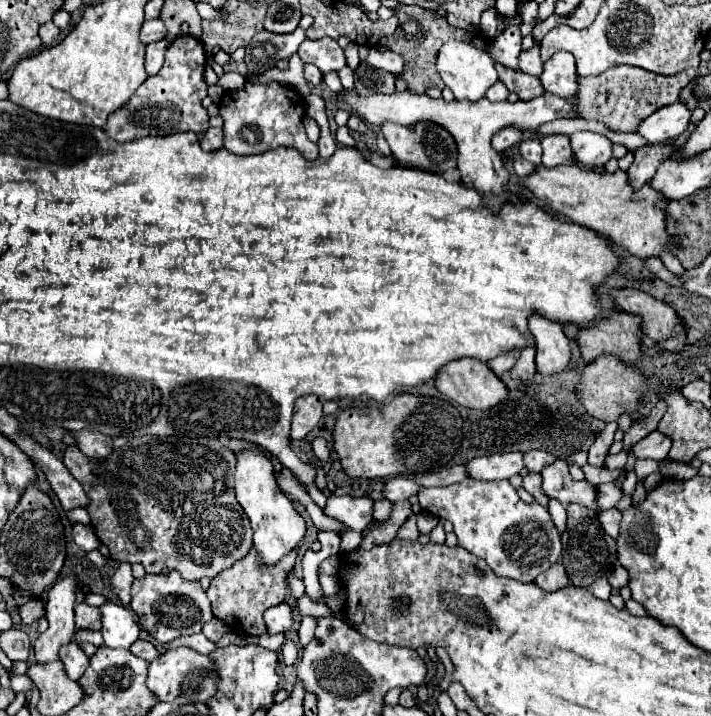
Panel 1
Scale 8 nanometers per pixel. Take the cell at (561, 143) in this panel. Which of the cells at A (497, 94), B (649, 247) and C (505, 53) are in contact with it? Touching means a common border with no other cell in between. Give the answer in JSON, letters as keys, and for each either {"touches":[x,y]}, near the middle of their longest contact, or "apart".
{"A":"apart","B":{"touches":[556,165]},"C":"apart"}

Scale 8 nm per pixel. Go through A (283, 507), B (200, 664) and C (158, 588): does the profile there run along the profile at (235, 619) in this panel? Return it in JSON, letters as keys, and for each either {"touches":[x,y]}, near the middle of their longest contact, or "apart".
{"A":{"touches":[272,564]},"B":"apart","C":{"touches":[209,602]}}

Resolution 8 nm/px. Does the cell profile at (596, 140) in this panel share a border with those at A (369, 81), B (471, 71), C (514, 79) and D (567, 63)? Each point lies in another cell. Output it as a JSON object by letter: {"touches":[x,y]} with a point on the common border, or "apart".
{"A":"apart","B":"apart","C":"apart","D":"apart"}

